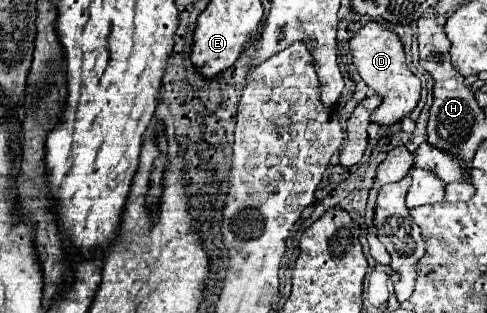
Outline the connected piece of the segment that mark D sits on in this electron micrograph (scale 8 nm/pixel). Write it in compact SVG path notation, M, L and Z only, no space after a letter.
M367 23L349 41L349 51L361 79L367 83L369 89L373 89L383 99L383 103L371 113L371 123L393 125L403 121L403 117L407 117L417 107L417 101L421 97L421 81L409 71L399 37L381 27L379 23Z

